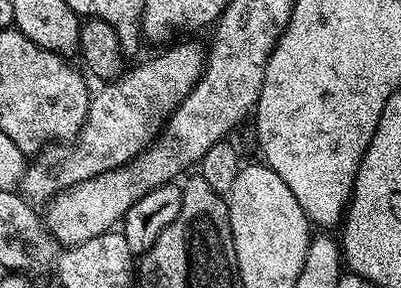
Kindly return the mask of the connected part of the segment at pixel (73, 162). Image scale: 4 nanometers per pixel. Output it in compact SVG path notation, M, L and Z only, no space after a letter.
M183 42L179 46L170 45L166 54L158 58L149 58L142 66L126 69L125 73L112 82L104 83L101 91L94 93L89 99L87 116L83 120L83 128L72 139L71 145L62 154L42 152L26 165L25 175L21 177L20 193L30 203L48 203L60 190L79 184L83 180L91 180L91 176L99 176L108 170L117 170L126 162L133 161L146 146L150 145L162 133L163 127L169 121L169 115L176 110L178 104L193 91L195 84L203 76L207 61L207 50L197 42Z

